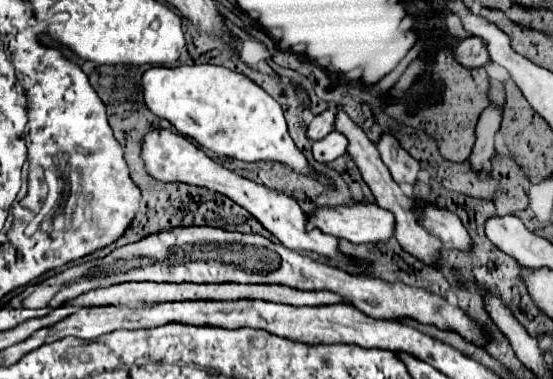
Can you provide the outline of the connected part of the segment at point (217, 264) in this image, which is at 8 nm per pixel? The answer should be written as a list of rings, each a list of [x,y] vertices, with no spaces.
[[[179,226],[155,232],[145,236],[139,242],[115,248],[103,258],[93,258],[81,264],[75,264],[43,284],[47,286],[69,286],[71,300],[89,292],[93,288],[105,288],[121,282],[275,282],[287,284],[299,290],[329,290],[339,294],[343,300],[359,308],[361,312],[373,318],[397,320],[411,316],[423,324],[435,324],[439,328],[451,328],[463,338],[473,340],[475,344],[483,342],[481,328],[461,310],[451,306],[445,298],[431,294],[421,288],[411,288],[405,284],[387,284],[365,274],[351,274],[337,266],[315,262],[309,256],[293,252],[283,244],[275,244],[261,234],[241,234],[229,232],[213,226]]]

